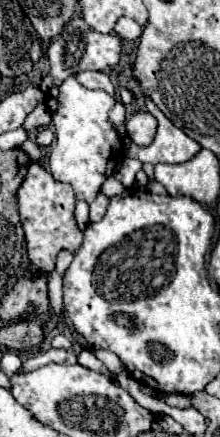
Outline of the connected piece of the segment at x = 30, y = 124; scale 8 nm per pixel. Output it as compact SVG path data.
M38 105L28 117L26 117L26 121L24 121L24 129L26 129L26 133L30 135L34 129L38 129L38 127L48 127L50 125L50 121L52 121L52 117L50 117L50 111L46 109L46 105Z

